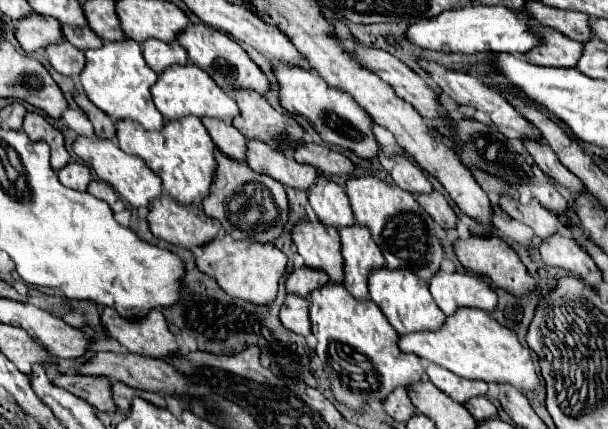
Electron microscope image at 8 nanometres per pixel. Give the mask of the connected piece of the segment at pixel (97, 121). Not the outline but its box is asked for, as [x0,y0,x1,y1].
[73,92,115,140]

